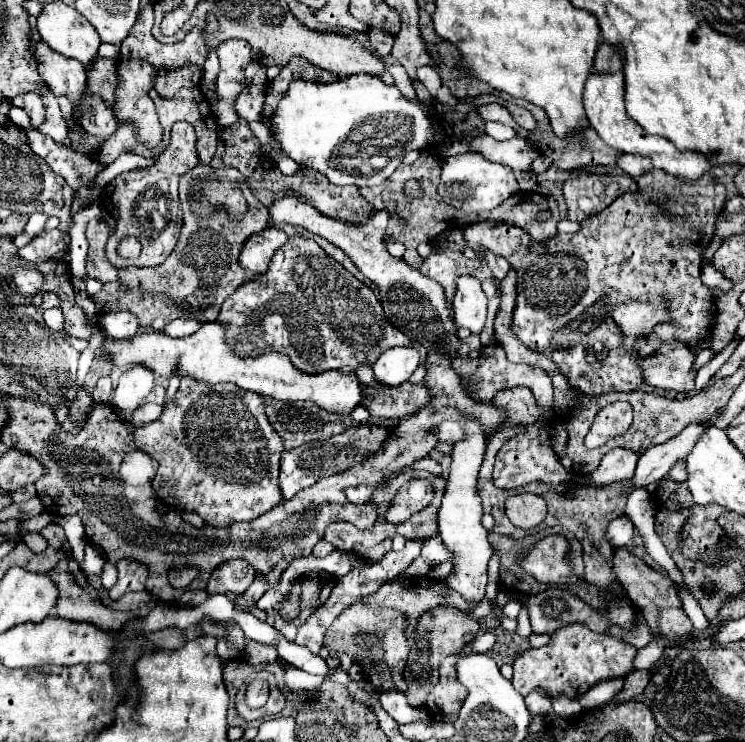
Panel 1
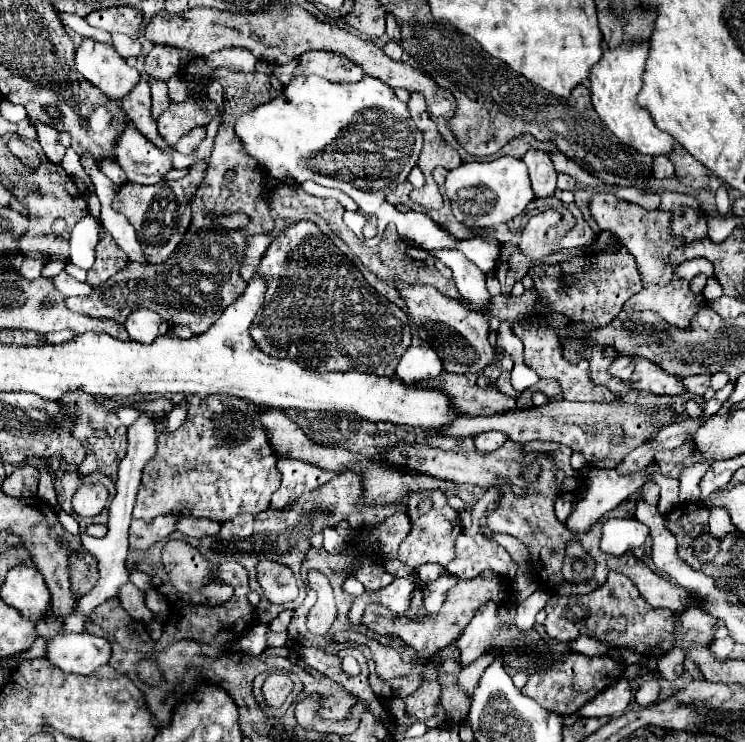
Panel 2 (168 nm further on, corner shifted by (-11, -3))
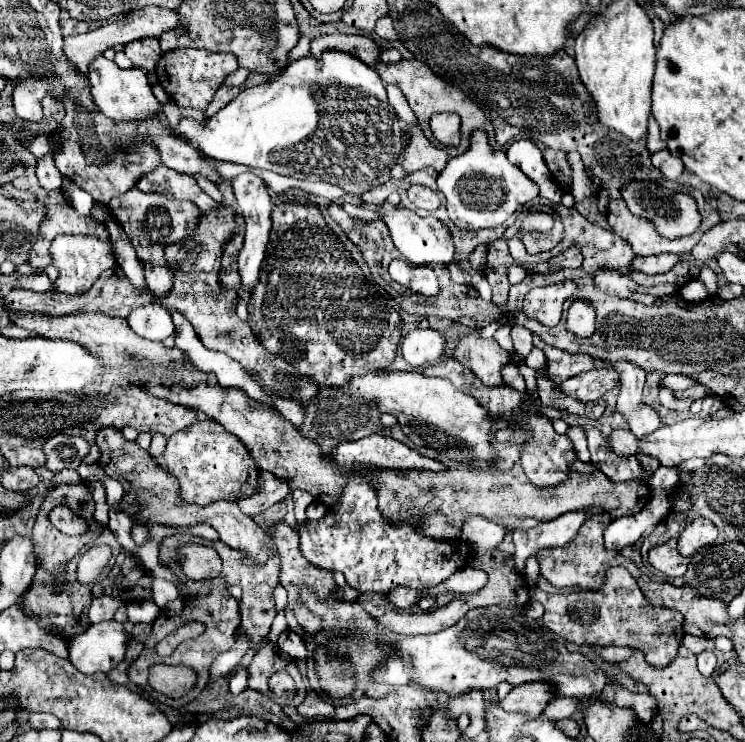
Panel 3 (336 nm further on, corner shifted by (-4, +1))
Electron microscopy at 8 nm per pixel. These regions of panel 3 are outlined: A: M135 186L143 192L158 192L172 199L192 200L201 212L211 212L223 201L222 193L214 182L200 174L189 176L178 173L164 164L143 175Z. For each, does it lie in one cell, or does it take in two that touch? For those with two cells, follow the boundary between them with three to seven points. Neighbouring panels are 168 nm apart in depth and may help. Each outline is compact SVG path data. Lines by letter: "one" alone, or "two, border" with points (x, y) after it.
A: two, border (193, 176), (195, 182), (218, 204)

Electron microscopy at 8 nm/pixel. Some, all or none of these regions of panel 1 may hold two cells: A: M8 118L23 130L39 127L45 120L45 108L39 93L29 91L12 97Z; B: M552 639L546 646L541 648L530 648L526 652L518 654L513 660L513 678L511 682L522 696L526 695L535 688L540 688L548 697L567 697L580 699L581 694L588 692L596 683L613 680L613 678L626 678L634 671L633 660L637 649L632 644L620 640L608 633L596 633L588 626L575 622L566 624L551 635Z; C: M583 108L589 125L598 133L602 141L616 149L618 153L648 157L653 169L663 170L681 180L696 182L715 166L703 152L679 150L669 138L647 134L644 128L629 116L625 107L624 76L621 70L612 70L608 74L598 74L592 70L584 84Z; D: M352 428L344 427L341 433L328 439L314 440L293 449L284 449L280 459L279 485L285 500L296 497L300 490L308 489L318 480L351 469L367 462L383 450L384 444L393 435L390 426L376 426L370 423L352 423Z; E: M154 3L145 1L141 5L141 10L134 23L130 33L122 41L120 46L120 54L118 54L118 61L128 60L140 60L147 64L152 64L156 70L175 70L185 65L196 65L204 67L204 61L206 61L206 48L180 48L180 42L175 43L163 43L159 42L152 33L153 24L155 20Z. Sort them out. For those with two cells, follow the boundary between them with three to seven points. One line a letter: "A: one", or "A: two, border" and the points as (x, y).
A: two, border (10, 105), (13, 104), (21, 107), (29, 116), (32, 127)
B: one
C: one
D: one
E: one

